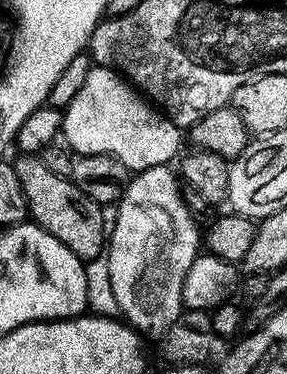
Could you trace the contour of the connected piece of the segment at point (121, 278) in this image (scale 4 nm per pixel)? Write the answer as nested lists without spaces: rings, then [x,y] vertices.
[[[169,165],[153,166],[147,170],[137,171],[137,173],[131,177],[130,182],[126,185],[126,191],[122,194],[121,200],[116,204],[118,207],[118,215],[116,216],[113,229],[111,229],[108,234],[108,250],[112,255],[115,298],[121,310],[121,317],[143,336],[149,336],[149,334],[159,334],[159,336],[165,336],[169,332],[169,329],[172,328],[177,318],[182,315],[184,311],[182,302],[184,280],[188,274],[188,270],[192,268],[193,262],[200,255],[200,249],[198,249],[198,242],[200,246],[200,230],[198,234],[198,226],[194,223],[194,218],[190,215],[190,210],[186,207],[186,202],[182,199],[181,192],[178,191],[179,179],[176,177],[176,174],[176,179],[174,179],[174,174],[170,171],[170,169],[171,167]]]

